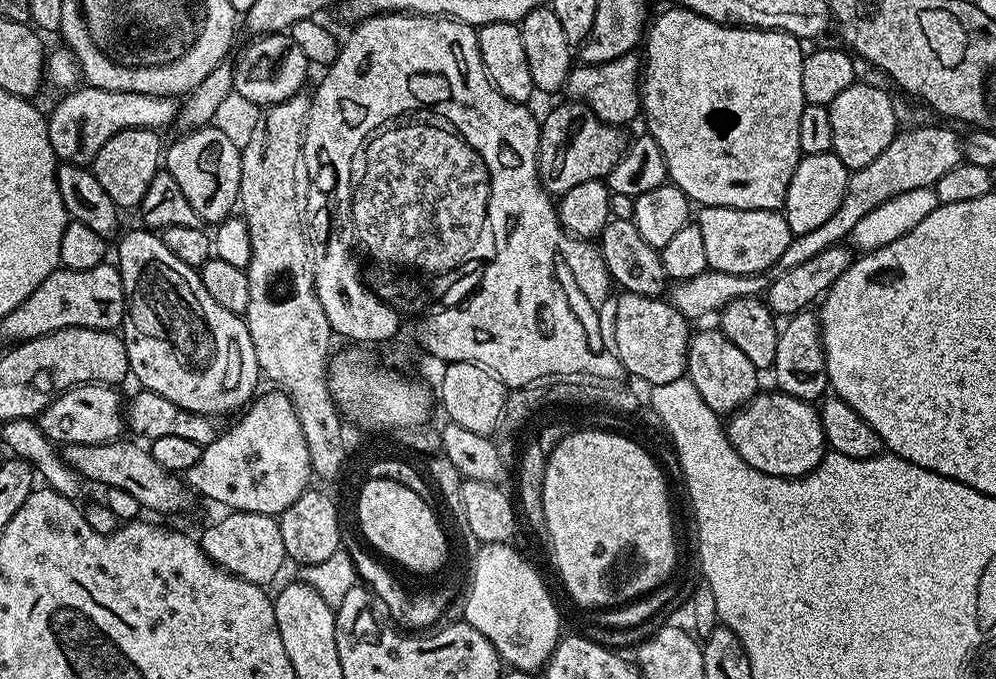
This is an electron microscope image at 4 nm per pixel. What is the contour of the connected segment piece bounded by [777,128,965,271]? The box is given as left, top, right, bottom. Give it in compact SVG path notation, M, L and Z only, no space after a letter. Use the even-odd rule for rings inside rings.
M912 128L909 132L897 131L890 146L886 146L886 150L882 150L882 154L878 154L878 158L874 158L870 166L857 168L849 175L846 194L838 210L834 210L834 214L830 214L830 218L826 218L822 226L810 230L810 234L798 234L792 237L790 246L786 246L782 258L779 259L777 269L779 271L792 269L799 263L814 258L814 254L847 241L852 235L854 226L858 226L858 222L862 222L862 218L866 218L870 210L882 206L882 202L892 200L898 194L906 194L919 188L932 188L964 159L961 133L956 133L952 128Z

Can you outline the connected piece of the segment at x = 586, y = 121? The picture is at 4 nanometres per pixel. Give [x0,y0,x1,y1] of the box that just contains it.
[536,102,626,194]

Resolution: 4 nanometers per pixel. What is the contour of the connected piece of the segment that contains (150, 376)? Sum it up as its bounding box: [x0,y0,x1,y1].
[116,226,262,418]

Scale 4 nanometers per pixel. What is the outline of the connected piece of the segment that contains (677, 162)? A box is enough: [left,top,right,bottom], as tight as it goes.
[640,6,806,210]

